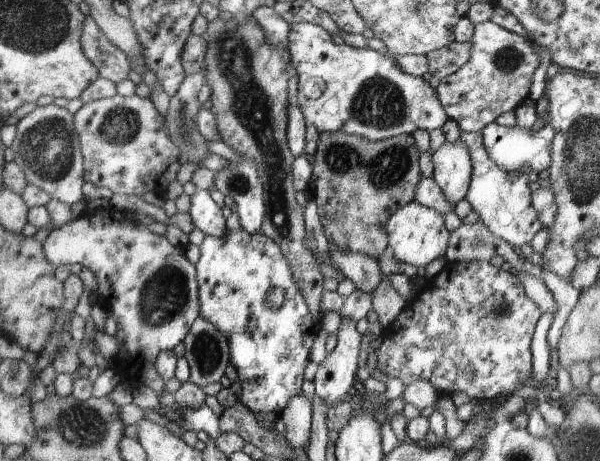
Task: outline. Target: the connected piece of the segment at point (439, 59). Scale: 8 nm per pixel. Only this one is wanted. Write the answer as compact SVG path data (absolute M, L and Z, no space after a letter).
M454 40L444 48L432 51L426 55L431 72L440 80L455 73L469 61L471 46L471 41L457 42Z

